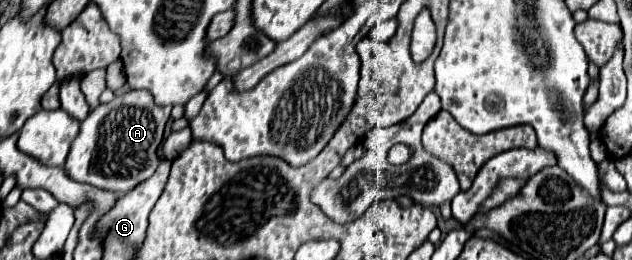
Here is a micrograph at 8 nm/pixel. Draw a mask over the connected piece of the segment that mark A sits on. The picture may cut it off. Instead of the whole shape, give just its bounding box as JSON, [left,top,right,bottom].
[65,91,171,193]

